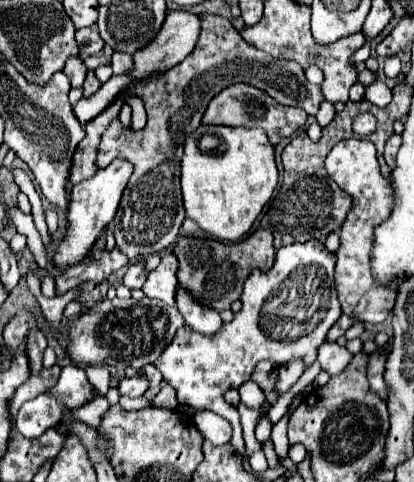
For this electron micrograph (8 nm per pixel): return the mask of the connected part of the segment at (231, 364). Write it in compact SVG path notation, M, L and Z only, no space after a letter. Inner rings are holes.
M321 240L283 246L277 250L275 264L269 272L251 272L241 296L243 310L235 314L229 324L223 324L223 332L203 336L185 326L175 334L173 344L169 344L155 362L163 380L175 388L179 404L211 410L233 424L231 444L235 444L243 456L245 446L239 414L221 396L247 382L261 360L281 366L299 358L305 368L317 360L319 346L327 340L329 328L343 314L333 276L335 254L329 252ZM275 318L289 318L299 324L275 324Z

